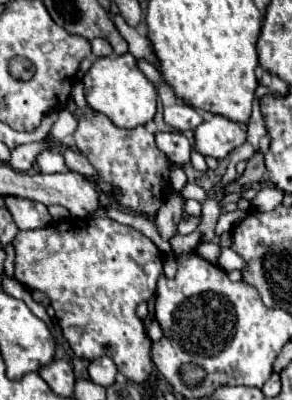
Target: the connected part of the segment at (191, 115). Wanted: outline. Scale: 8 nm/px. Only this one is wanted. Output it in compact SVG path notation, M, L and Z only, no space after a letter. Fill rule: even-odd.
M175 103L163 109L165 115L165 123L177 131L187 131L187 129L195 129L203 123L201 115L187 103Z

